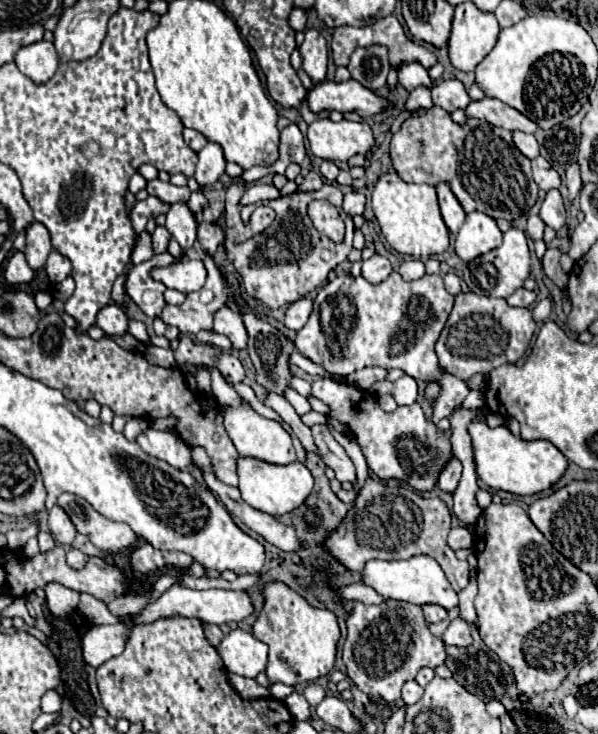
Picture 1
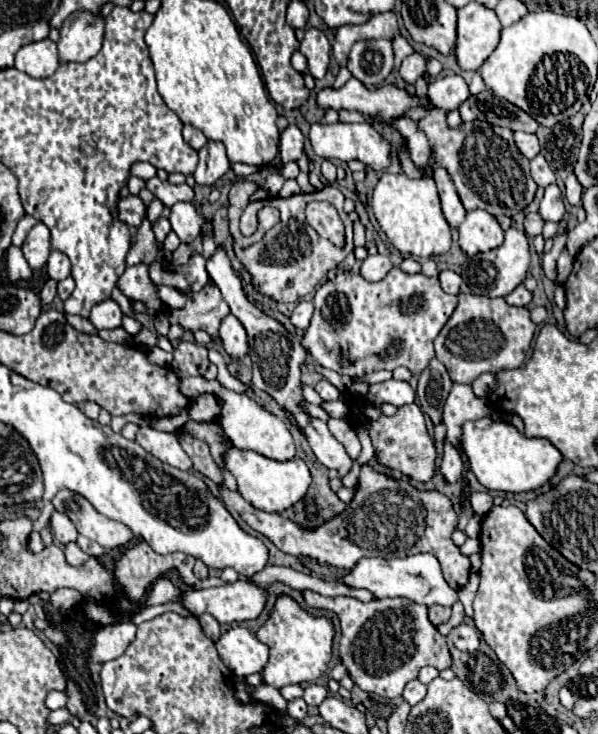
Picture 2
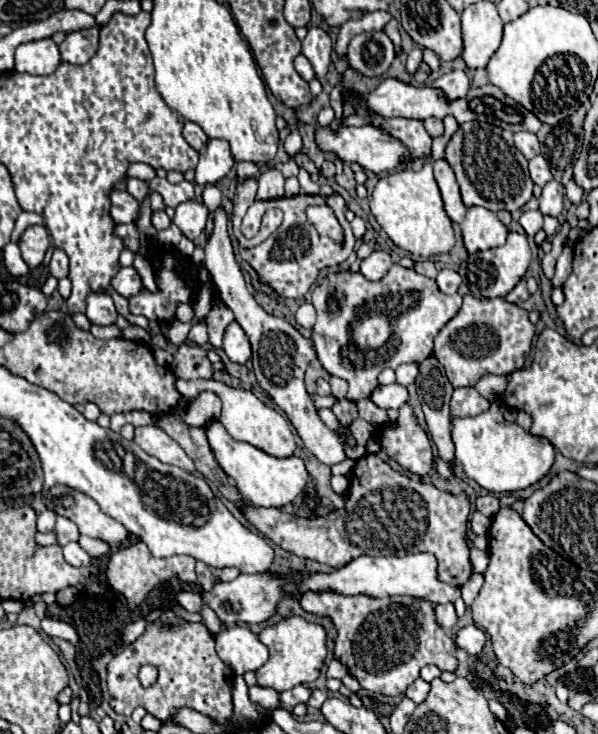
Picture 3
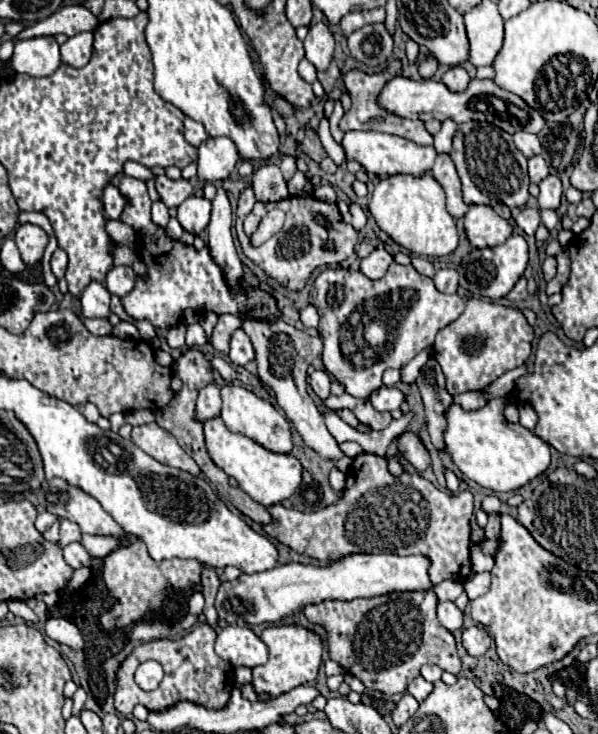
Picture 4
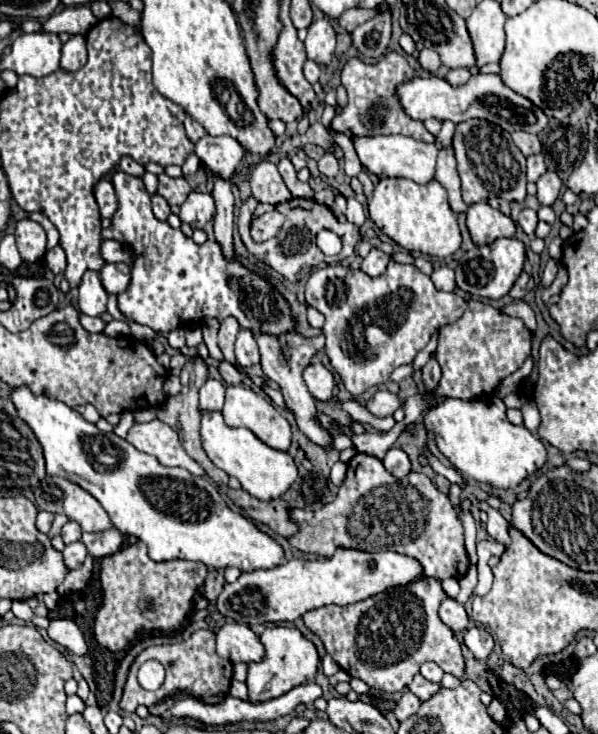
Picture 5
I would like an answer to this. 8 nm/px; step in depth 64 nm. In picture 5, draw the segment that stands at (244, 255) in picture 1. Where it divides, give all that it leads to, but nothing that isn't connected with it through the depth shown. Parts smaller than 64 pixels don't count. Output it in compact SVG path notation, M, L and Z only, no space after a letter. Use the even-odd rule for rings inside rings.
M248 198L244 200L242 208L240 208L240 216L238 216L238 230L240 230L240 236L248 248L248 252L256 254L260 260L264 260L266 264L270 264L274 270L278 270L284 278L288 280L300 280L302 276L306 276L310 272L310 268L326 262L340 262L344 260L346 256L354 254L354 246L358 244L360 240L360 232L358 232L358 226L352 224L352 222L338 222L336 216L332 214L332 210L324 204L318 204L316 200L302 200L302 198L292 198L290 202L284 202L284 204L278 204L276 210L280 210L286 220L284 220L284 226L282 230L278 232L278 236L266 240L266 242L254 242L250 232L248 232L248 226L250 226L250 218L254 214L258 206L258 200L256 198ZM322 228L330 228L334 230L340 240L342 240L342 252L338 256L326 256L318 246L316 246L316 234L322 230Z

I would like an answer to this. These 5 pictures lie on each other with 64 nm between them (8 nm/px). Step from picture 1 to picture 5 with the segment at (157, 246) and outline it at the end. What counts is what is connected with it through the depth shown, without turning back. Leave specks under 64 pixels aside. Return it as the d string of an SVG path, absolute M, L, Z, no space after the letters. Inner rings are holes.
M158 192L152 196L152 210L154 210L154 216L156 216L158 220L166 220L168 214L170 214L168 202L166 202Z

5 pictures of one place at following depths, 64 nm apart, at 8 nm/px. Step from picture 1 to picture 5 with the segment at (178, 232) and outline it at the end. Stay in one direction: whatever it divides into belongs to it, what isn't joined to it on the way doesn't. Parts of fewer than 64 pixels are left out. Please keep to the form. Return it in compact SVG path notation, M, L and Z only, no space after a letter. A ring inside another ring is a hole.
M192 192L180 206L180 220L192 228L204 228L216 214L216 204L208 192Z

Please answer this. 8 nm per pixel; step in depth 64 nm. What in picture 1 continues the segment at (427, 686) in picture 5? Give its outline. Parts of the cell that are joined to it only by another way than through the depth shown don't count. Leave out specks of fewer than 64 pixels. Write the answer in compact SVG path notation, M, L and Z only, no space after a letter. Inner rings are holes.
M408 680L402 688L402 700L410 706L410 704L416 704L420 698L424 696L424 688L416 682L416 680Z

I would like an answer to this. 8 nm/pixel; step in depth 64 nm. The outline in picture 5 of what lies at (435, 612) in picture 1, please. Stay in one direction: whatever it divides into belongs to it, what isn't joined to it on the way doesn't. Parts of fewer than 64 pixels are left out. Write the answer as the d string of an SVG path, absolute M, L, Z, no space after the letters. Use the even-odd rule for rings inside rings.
M446 598L440 606L440 618L446 626L450 626L454 632L464 632L468 628L468 614L464 610L464 604L460 604L454 598Z

